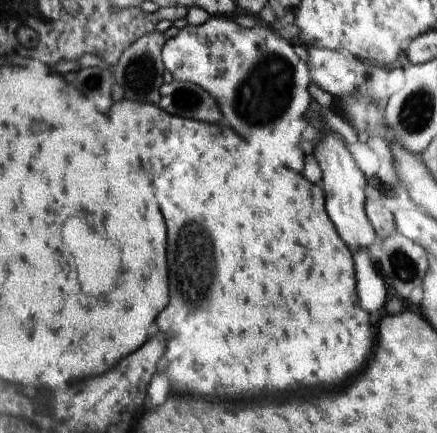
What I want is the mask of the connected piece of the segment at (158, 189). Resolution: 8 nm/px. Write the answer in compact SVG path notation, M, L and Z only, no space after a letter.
M122 99L122 102L112 106L112 112L108 114L114 124L122 124L126 132L138 140L138 156L142 160L142 168L146 166L146 172L150 176L150 184L154 188L154 198L160 206L160 214L164 220L164 226L168 228L168 244L166 244L166 260L168 260L168 280L170 280L170 304L164 312L158 316L158 326L162 332L174 332L176 338L172 338L166 346L168 356L168 380L170 386L176 392L192 394L192 396L224 396L224 398L254 398L254 396L308 396L314 390L320 388L334 388L342 382L348 382L352 376L358 374L362 364L368 360L374 336L370 328L370 320L366 310L360 306L356 296L356 276L354 276L353 256L348 252L342 238L336 234L326 210L324 191L317 184L308 182L302 178L300 172L294 172L292 168L286 168L286 180L284 172L278 178L266 176L268 166L272 162L264 160L262 154L258 154L254 148L248 146L246 140L242 140L238 134L234 134L230 128L220 124L204 124L198 120L188 120L180 116L172 116L155 104Z

